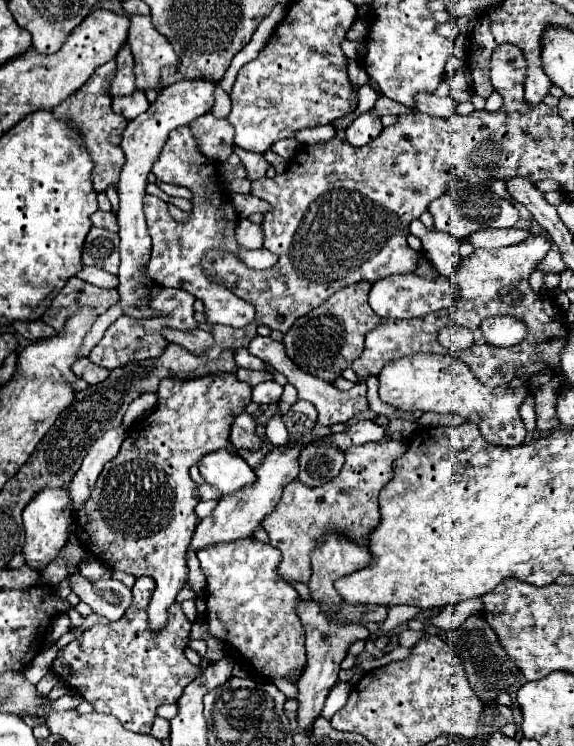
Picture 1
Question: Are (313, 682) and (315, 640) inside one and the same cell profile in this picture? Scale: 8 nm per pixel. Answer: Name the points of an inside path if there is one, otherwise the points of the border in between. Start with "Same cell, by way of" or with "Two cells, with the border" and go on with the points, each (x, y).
Same cell, by way of (313, 661)

